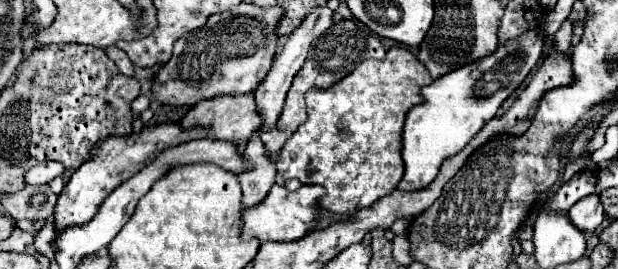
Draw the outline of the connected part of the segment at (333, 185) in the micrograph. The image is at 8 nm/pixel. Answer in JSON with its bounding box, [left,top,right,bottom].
[278,46,432,214]

